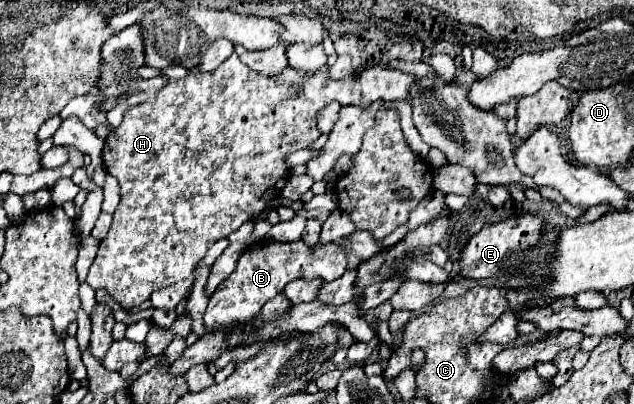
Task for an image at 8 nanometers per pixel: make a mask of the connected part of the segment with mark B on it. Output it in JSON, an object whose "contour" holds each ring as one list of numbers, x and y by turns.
{"contour":[[273,239,257,241,243,251,237,269,223,283,219,283,217,291,209,299,207,311,203,315,203,325,207,331,213,331,223,325,229,327,241,321,249,321,261,311,261,307,269,299,279,295,289,281,321,279,325,285,333,279,339,279,345,271,347,271,347,251,337,243,317,243,313,247,307,247,303,241,295,243,281,243]]}

